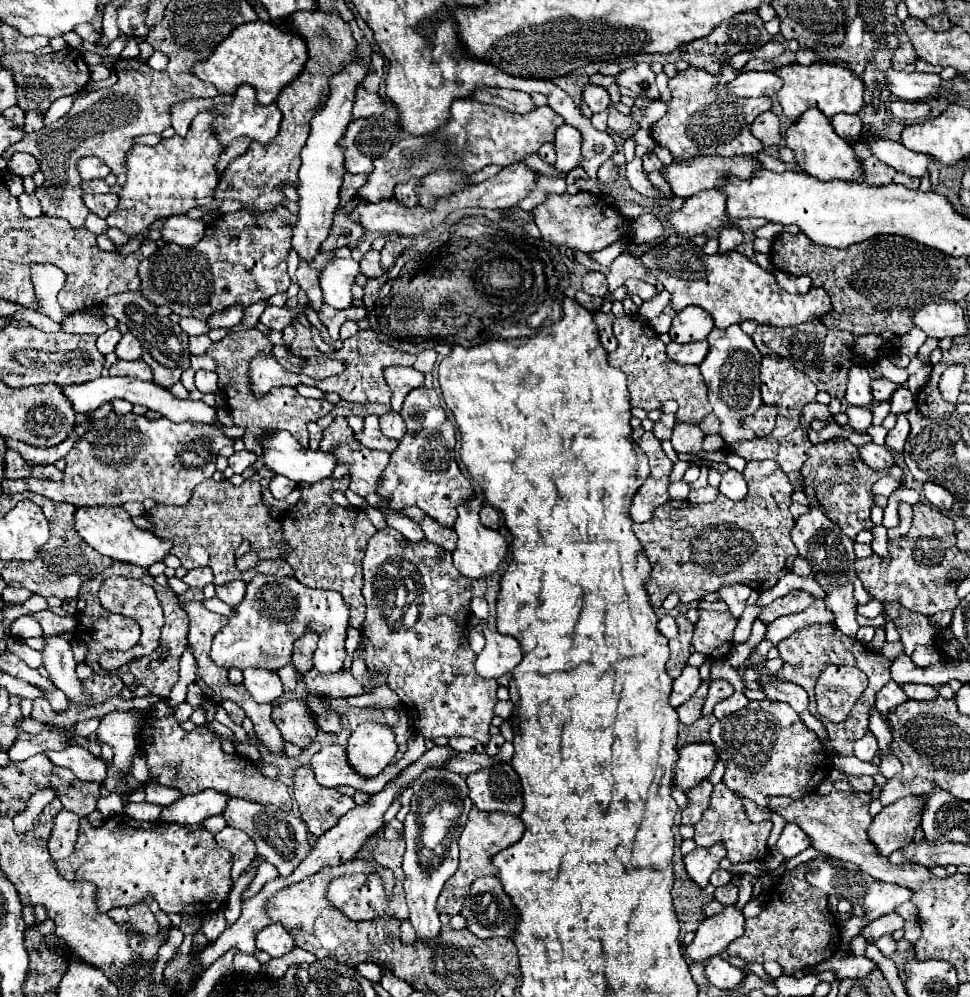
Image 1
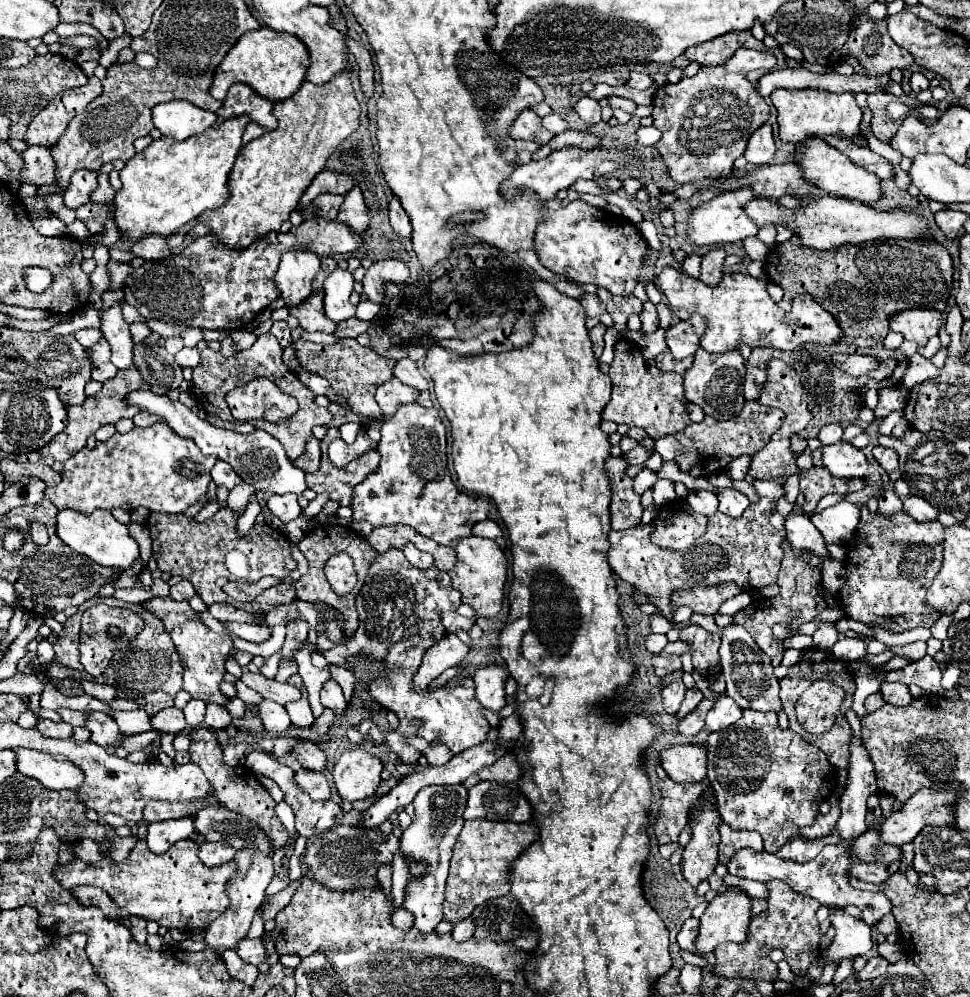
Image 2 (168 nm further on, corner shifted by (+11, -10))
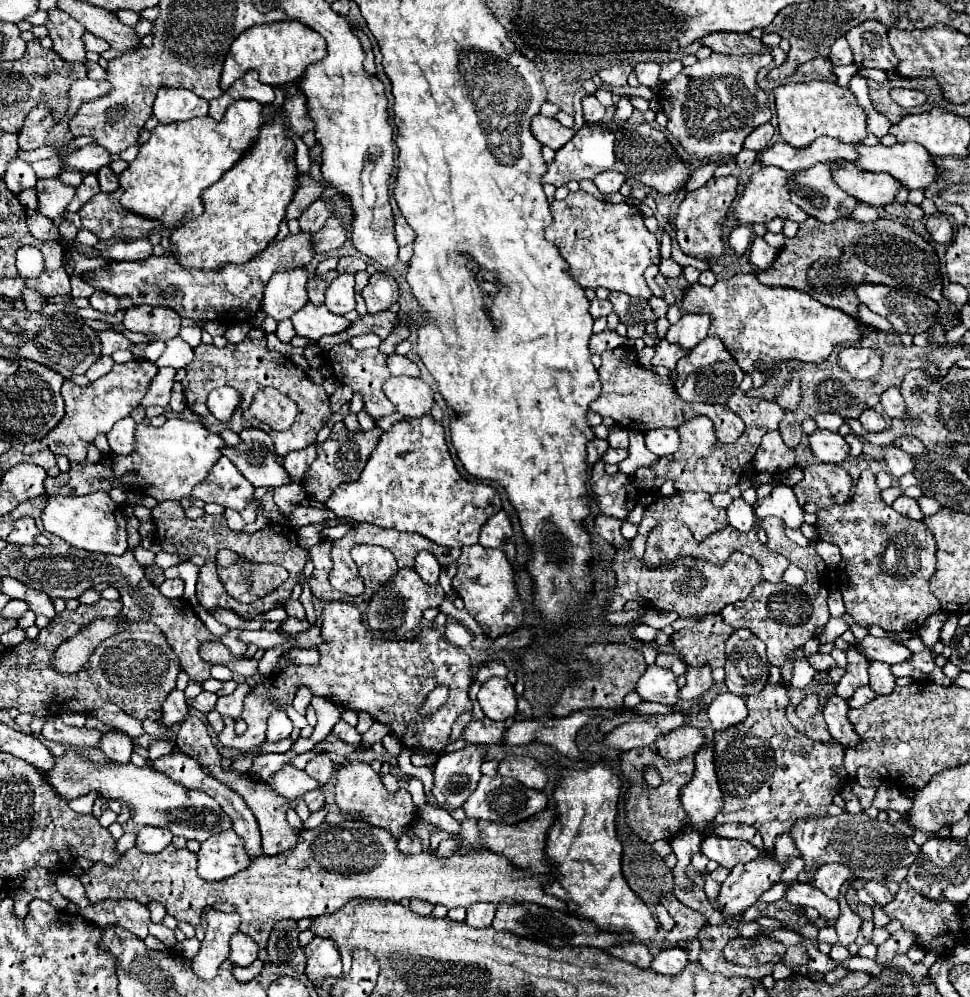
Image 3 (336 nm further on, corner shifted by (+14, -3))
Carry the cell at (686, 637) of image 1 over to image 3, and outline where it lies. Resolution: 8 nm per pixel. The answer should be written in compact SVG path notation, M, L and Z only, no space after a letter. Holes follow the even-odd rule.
M658 654L656 664L670 668L676 676L682 676L686 672L686 664L678 656L674 656L674 654Z

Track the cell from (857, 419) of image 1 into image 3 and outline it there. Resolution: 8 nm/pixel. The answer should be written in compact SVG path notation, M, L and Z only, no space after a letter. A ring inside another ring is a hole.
M818 414L814 420L818 428L826 428L826 430L838 430L844 424L844 420L838 414Z

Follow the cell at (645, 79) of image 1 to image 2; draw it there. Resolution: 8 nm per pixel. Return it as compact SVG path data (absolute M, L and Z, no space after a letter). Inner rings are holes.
M633 71L631 77L629 77L629 81L627 81L627 85L633 87L633 89L641 89L643 91L643 89L649 89L653 85L653 79L649 75L645 75L645 73Z

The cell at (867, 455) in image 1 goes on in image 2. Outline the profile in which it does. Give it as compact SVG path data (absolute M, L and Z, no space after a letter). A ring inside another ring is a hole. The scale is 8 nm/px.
M839 441L835 445L823 447L823 465L835 477L865 477L869 471L867 457L861 449L853 447L851 443Z

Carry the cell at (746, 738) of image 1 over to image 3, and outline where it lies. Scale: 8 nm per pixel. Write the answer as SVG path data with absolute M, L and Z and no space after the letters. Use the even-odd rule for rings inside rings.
M766 684L763 691L756 696L748 696L748 718L740 726L732 726L732 730L716 732L714 742L716 742L716 774L718 782L724 794L724 806L720 814L714 818L714 828L734 822L734 824L748 824L754 826L762 838L764 838L764 848L774 850L774 838L790 830L796 822L796 818L802 818L804 814L816 814L824 816L828 814L828 806L832 804L832 798L842 792L842 788L848 784L848 774L844 770L844 752L840 742L816 742L804 736L798 730L788 730L788 734L780 734L780 717L786 717L783 707L778 705L778 699L790 699L787 689L781 684Z

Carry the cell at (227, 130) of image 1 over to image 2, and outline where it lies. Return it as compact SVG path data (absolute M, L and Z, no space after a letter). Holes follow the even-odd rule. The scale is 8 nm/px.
M235 83L229 87L227 97L223 101L223 111L229 113L229 117L235 115L247 115L251 121L259 123L263 127L263 131L273 131L277 127L277 121L271 113L273 103L259 97L257 93L253 93L251 87L243 85L243 83Z

